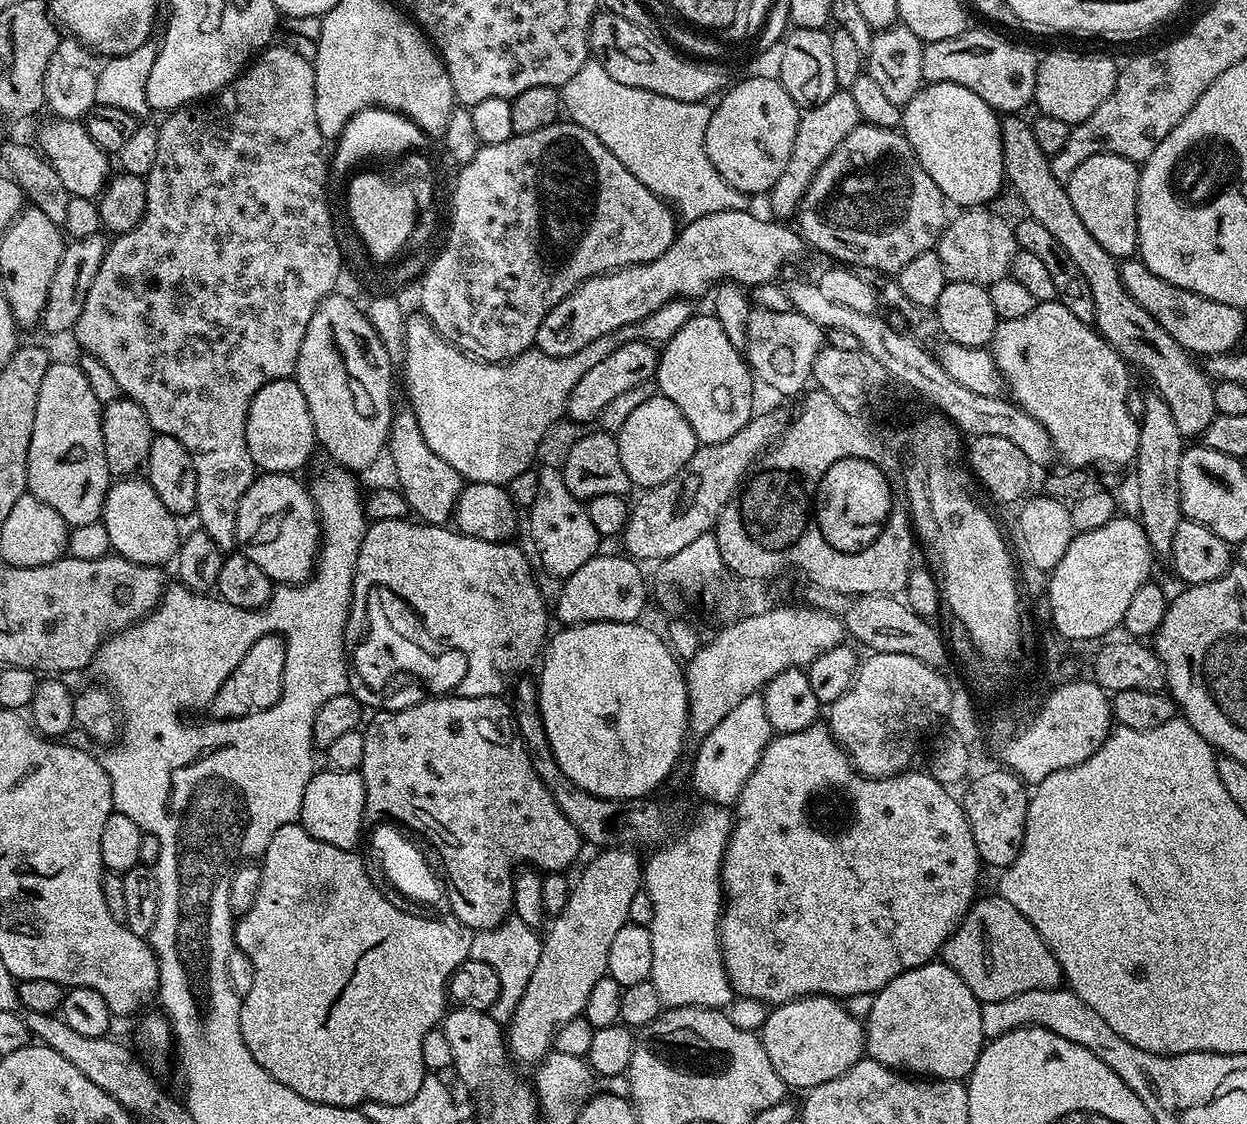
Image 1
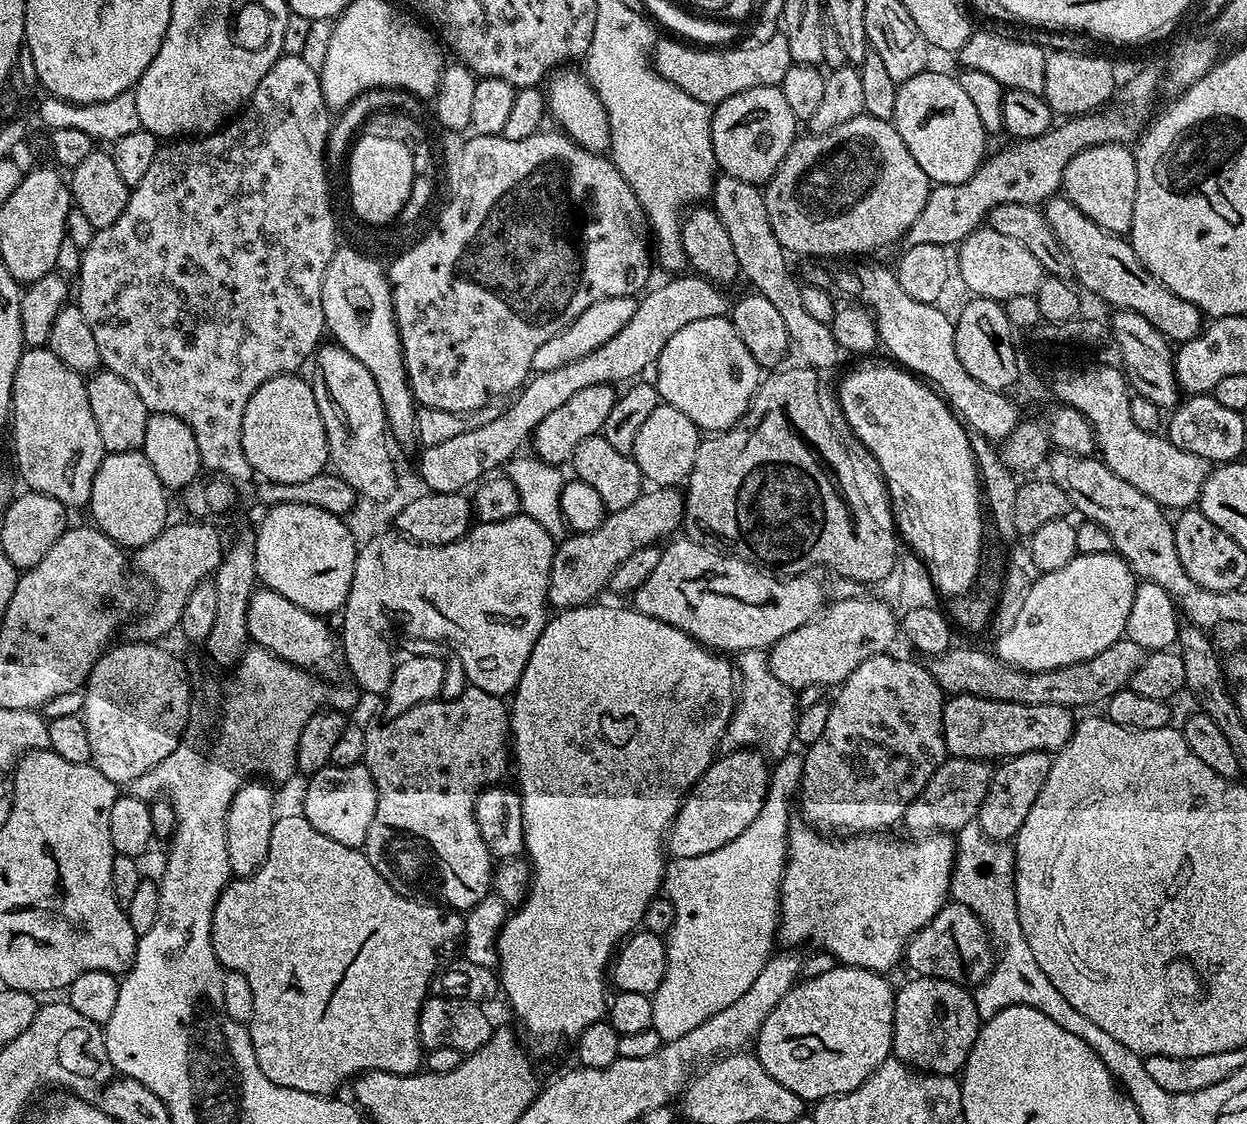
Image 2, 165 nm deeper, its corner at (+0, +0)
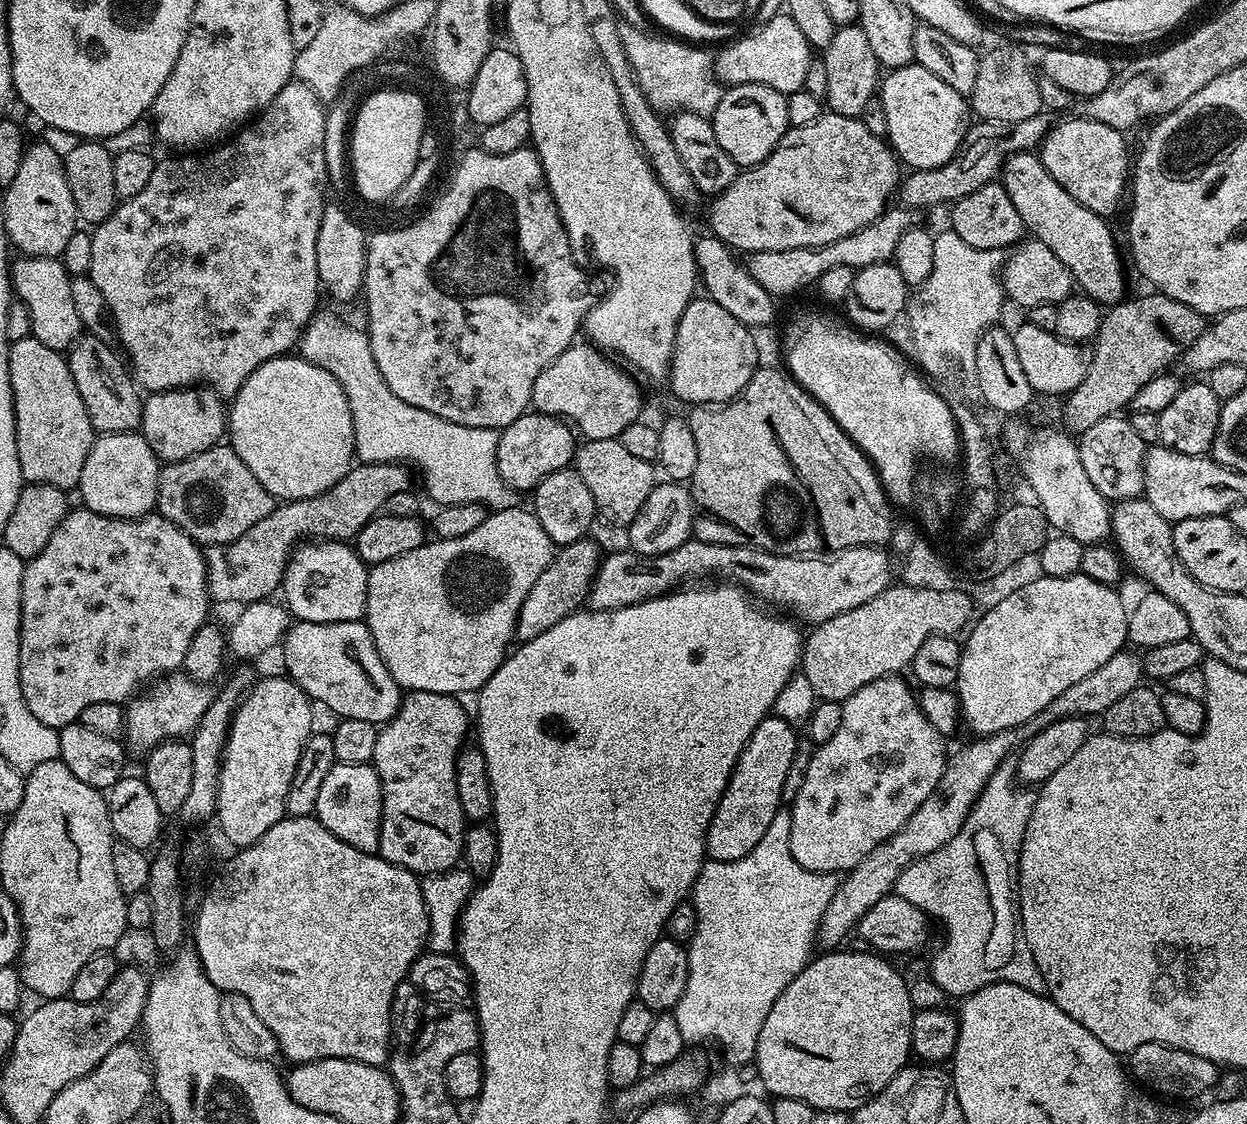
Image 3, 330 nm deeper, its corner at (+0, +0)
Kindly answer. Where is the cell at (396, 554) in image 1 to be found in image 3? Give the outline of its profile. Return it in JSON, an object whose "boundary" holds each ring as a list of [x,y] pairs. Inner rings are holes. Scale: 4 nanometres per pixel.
{"boundary":[[[517,506],[489,511],[485,521],[470,531],[470,534],[449,540],[432,538],[422,546],[418,546],[418,550],[410,550],[410,554],[398,554],[398,558],[390,558],[386,562],[373,564],[369,567],[364,620],[372,635],[374,646],[381,656],[386,670],[389,671],[390,678],[394,678],[394,682],[399,688],[408,692],[433,692],[454,697],[459,697],[460,692],[475,694],[490,678],[490,674],[494,674],[494,670],[498,670],[498,666],[503,662],[505,656],[509,655],[508,643],[513,643],[516,635],[518,610],[522,606],[522,602],[526,602],[526,594],[530,594],[530,586],[534,586],[534,582],[538,582],[538,574],[542,574],[542,570],[546,570],[546,566],[550,566],[554,555],[553,542],[546,534],[546,530],[542,530],[542,522],[538,522],[535,512],[527,507],[524,508]]]}

